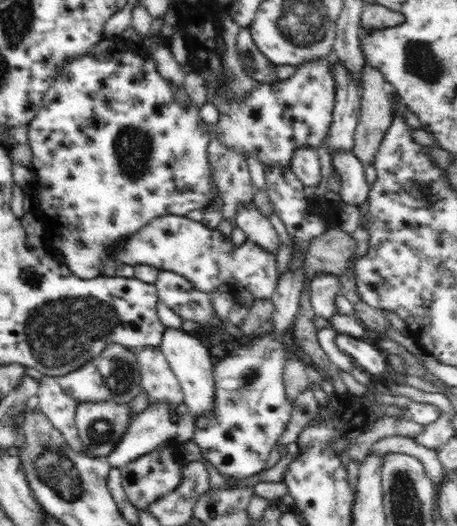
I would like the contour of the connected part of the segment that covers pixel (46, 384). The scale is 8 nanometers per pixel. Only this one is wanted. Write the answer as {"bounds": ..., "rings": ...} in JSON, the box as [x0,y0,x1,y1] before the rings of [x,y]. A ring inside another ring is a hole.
{"bounds":[35,376,86,451],"rings":[[[42,376],[35,402],[75,451],[86,450],[76,428],[78,400],[60,388],[56,376]]]}

